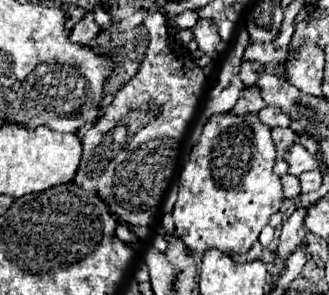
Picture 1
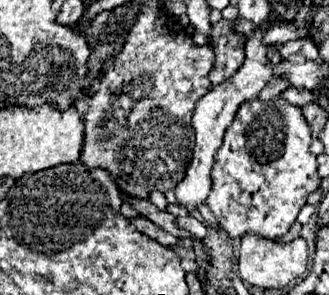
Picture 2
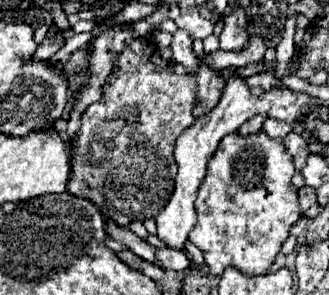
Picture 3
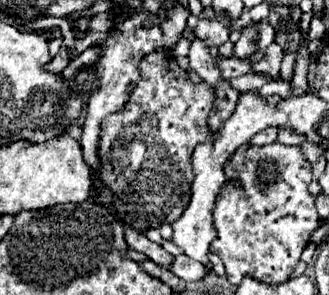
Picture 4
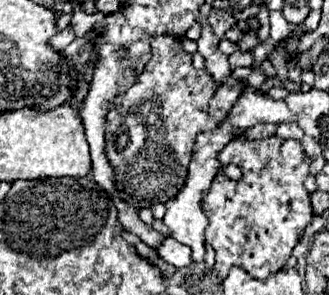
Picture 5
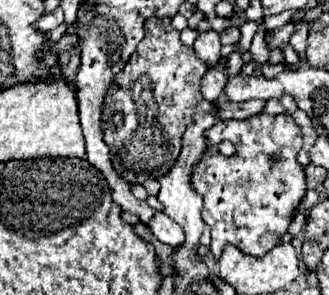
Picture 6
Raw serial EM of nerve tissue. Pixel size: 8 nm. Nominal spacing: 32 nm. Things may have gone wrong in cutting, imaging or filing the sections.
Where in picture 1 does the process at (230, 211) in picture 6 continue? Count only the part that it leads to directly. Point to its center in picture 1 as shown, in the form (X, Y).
(225, 192)

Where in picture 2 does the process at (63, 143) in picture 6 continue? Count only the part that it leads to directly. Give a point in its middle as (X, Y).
(12, 142)

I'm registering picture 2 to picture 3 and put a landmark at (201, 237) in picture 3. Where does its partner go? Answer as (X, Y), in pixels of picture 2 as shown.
(218, 204)

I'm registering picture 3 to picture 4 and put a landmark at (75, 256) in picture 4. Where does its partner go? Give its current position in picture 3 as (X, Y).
(56, 246)

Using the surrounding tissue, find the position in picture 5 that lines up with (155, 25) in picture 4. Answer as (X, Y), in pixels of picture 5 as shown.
(167, 9)

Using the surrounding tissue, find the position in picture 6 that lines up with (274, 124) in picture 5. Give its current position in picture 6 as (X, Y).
(266, 101)

